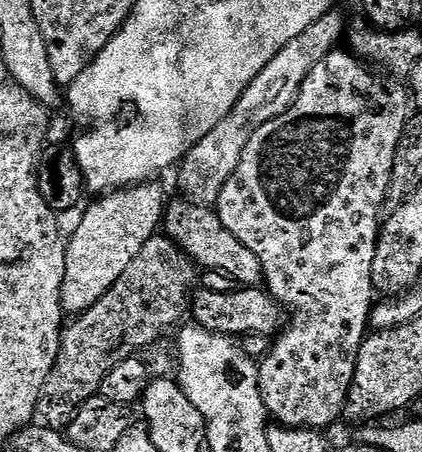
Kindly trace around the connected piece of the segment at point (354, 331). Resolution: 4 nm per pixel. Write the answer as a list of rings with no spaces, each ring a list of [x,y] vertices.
[[[336,49],[325,57],[325,61],[320,61],[313,68],[313,73],[305,77],[295,103],[279,117],[273,117],[273,121],[261,125],[261,129],[257,129],[257,133],[249,137],[249,145],[245,145],[245,153],[241,153],[241,165],[237,165],[233,177],[225,181],[225,189],[221,189],[221,197],[217,204],[221,225],[225,225],[225,229],[229,229],[229,233],[233,233],[233,237],[237,237],[237,241],[241,241],[245,249],[249,249],[249,253],[256,255],[257,261],[261,263],[266,290],[290,318],[291,315],[295,318],[295,324],[288,331],[280,330],[274,336],[267,354],[259,363],[259,388],[263,394],[263,404],[267,407],[268,416],[276,424],[300,431],[322,432],[323,427],[333,426],[338,421],[339,415],[341,419],[344,414],[353,373],[357,369],[359,350],[369,334],[371,309],[377,299],[377,292],[373,285],[373,257],[381,226],[379,210],[382,212],[387,202],[387,190],[391,187],[393,173],[393,157],[399,148],[405,126],[404,120],[402,118],[399,120],[399,111],[395,108],[386,85],[371,72],[374,70],[364,60],[344,51]]]

